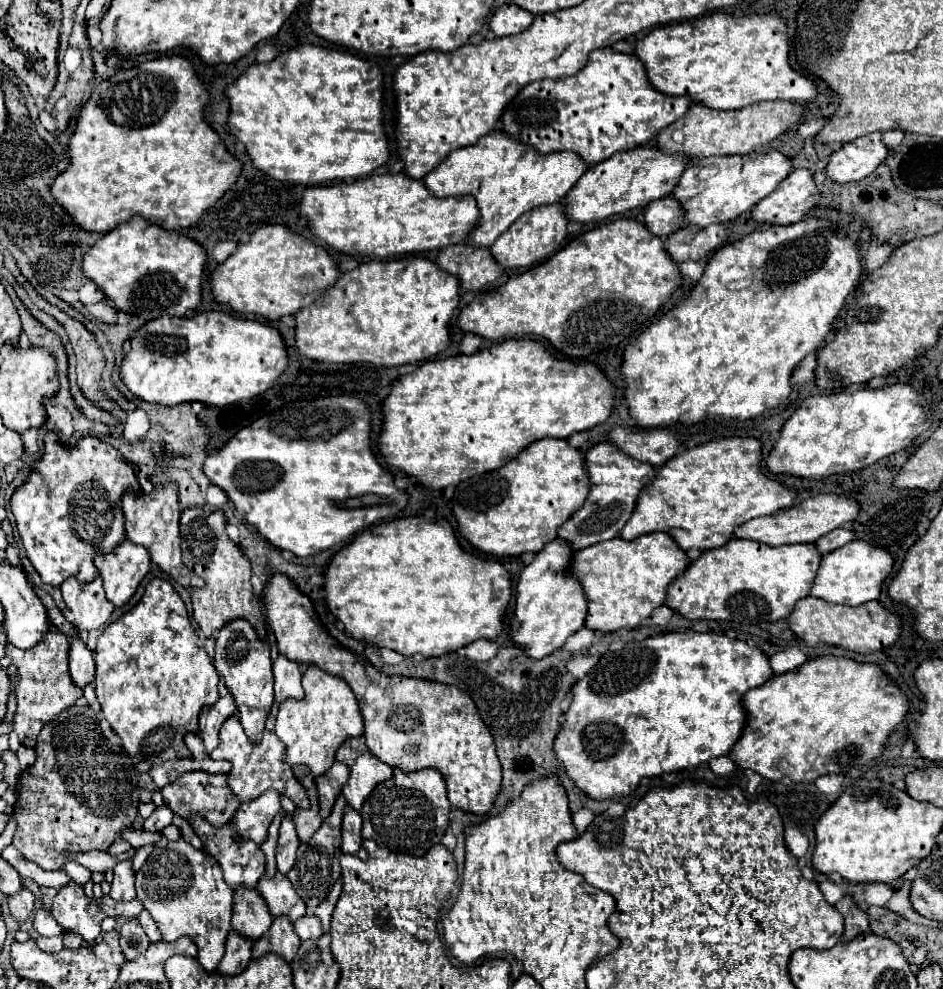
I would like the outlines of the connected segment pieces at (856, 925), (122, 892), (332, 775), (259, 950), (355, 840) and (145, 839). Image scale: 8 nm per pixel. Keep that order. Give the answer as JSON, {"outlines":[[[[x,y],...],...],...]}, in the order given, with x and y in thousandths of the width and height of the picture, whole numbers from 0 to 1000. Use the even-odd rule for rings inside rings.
{"outlines":[[[[894,906],[885,918],[894,924],[896,928],[896,942],[894,942],[894,952],[900,952],[902,948],[907,948],[909,944],[919,944],[922,942],[922,928],[919,924],[907,914],[907,910],[902,906]]],[[[139,868],[128,870],[120,878],[120,892],[118,902],[122,910],[141,910],[143,908],[143,882]]],[[[353,770],[353,775],[336,787],[336,799],[338,799],[338,811],[340,811],[340,827],[347,827],[355,807],[362,803],[364,793],[370,787],[370,775],[362,770]]],[[[294,926],[283,944],[268,952],[268,969],[279,967],[281,963],[292,963],[309,973],[315,965],[317,954],[319,950],[311,940],[311,932],[304,926]]],[[[368,815],[368,819],[366,819],[362,843],[364,843],[364,853],[362,853],[364,861],[370,861],[370,863],[381,861],[383,851],[385,851],[385,847],[383,847],[383,825],[372,815]]],[[[130,839],[126,841],[126,847],[129,847],[140,854],[142,857],[148,857],[157,853],[165,853],[171,849],[173,844],[170,841],[159,842],[152,839]]]]}

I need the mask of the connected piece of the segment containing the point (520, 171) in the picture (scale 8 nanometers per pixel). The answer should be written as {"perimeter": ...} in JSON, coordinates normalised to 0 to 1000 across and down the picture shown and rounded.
{"perimeter":[[[523,131],[506,142],[506,146],[480,152],[463,172],[457,172],[451,178],[451,186],[461,198],[504,198],[510,220],[493,247],[521,249],[527,239],[533,237],[555,214],[567,208],[595,204],[614,184],[620,172],[625,172],[625,166],[620,166],[614,156],[572,156],[565,148],[559,148],[538,133]]]}

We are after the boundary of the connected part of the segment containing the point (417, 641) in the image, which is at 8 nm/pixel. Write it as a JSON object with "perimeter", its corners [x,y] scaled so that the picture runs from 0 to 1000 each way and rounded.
{"perimeter":[[[440,522],[393,532],[349,566],[345,584],[349,617],[366,631],[366,637],[379,647],[415,655],[427,663],[446,661],[459,665],[483,659],[508,645],[525,647],[533,639],[533,625],[542,605],[542,586],[536,572],[493,558],[472,524],[451,526]]]}

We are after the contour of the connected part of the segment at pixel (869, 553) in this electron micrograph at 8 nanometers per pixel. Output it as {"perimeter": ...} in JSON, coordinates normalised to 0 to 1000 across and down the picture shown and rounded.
{"perimeter":[[[905,546],[898,552],[892,552],[875,560],[871,576],[866,578],[866,584],[864,584],[864,593],[860,597],[860,603],[873,605],[883,611],[913,613],[922,607],[932,605],[934,588],[945,580],[945,576],[947,576],[947,564],[941,556],[915,546]]]}

